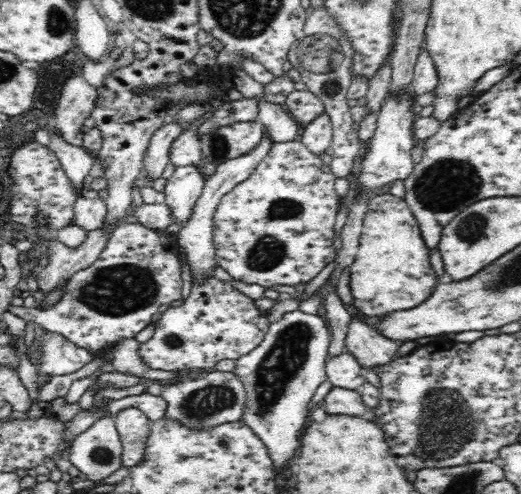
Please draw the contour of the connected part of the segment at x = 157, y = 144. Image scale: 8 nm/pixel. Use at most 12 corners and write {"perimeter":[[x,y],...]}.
{"perimeter":[[171,118],[159,127],[143,159],[142,173],[161,177],[175,140],[187,123]]}

